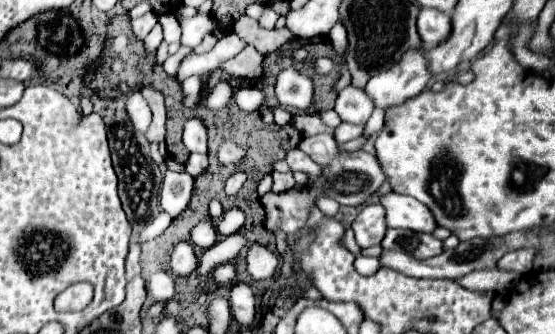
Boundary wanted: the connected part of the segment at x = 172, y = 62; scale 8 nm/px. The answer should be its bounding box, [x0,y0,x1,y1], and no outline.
[162,48,190,76]

